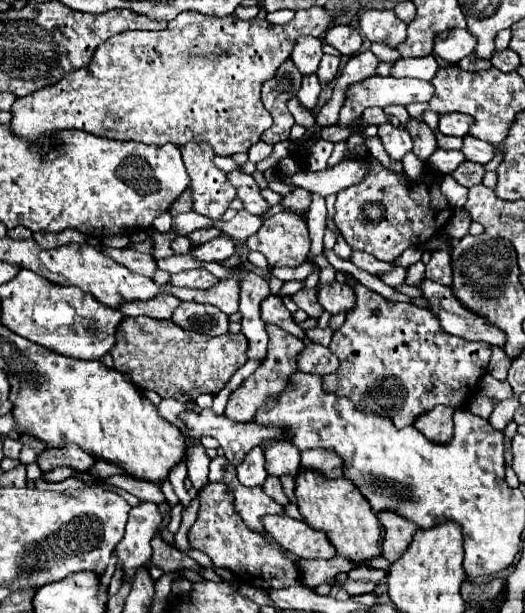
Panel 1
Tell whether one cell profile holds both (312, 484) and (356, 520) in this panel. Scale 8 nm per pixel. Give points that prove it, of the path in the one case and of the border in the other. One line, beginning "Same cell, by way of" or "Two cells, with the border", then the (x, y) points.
Same cell, by way of (337, 497)

